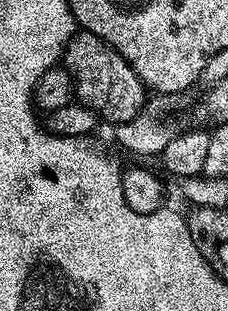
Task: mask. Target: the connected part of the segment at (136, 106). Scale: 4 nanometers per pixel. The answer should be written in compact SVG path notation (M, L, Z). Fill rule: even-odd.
M78 31L65 46L63 66L75 85L75 96L80 103L92 108L110 126L131 122L141 113L147 99L147 89L131 70L131 66L107 42L95 34Z

